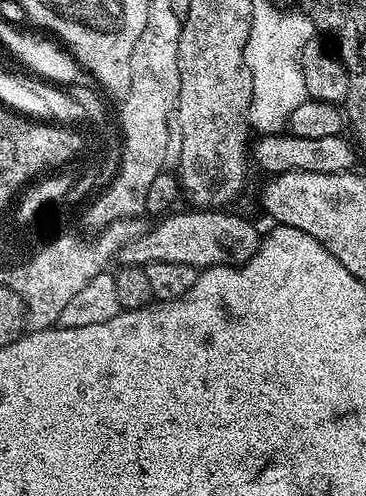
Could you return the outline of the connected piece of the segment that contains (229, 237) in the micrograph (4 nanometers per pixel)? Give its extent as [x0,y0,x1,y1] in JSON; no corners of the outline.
[122,207,261,271]

